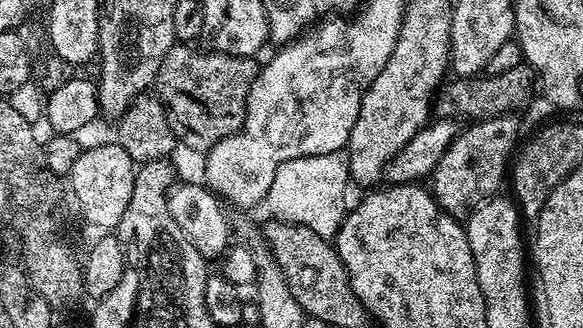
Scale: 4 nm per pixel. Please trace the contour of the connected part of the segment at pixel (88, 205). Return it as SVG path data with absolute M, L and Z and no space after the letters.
M109 141L98 147L86 146L70 169L67 182L73 186L73 195L77 198L82 217L91 226L102 227L102 232L109 233L116 229L119 221L123 221L127 201L131 201L131 189L135 189L136 176L137 167L133 159L127 157L127 149L123 149L116 141Z

